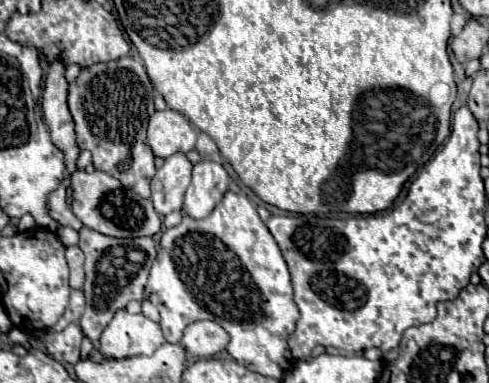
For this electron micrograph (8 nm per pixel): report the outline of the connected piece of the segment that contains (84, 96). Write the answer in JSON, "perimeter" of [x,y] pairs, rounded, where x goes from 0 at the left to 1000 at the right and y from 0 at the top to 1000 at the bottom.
{"perimeter":[[[258,146],[233,162],[204,162],[168,178],[139,230],[139,282],[151,303],[160,381],[188,397],[196,444],[241,465],[254,491],[307,517],[307,470],[319,454],[315,402],[299,376],[311,214],[290,162]]]}

